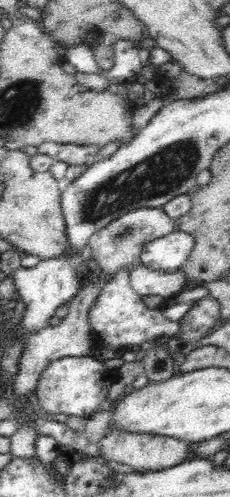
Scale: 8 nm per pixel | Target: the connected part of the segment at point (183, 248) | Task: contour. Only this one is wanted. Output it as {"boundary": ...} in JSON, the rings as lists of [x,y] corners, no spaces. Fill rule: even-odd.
{"boundary":[[[173,231],[144,245],[139,263],[156,271],[175,272],[183,266],[193,246],[195,246],[193,235]]]}

